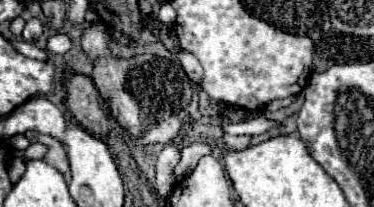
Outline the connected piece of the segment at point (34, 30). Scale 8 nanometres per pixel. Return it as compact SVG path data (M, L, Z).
M30 19L30 21L26 23L24 31L22 31L22 39L28 41L28 43L32 43L36 37L40 37L40 33L42 33L42 25L40 25L36 19Z

